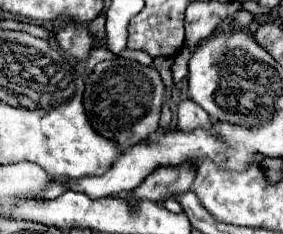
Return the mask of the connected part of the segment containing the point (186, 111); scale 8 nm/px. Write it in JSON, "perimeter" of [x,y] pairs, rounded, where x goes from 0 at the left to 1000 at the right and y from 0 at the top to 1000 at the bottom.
{"perimeter":[[[675,423],[633,440],[625,491],[633,491],[633,543],[640,551],[689,551],[696,534],[739,534],[731,483],[696,440],[682,440]]]}

